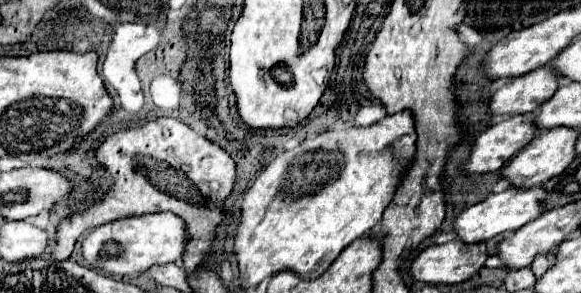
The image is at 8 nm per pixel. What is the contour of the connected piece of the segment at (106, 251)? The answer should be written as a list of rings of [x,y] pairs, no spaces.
[[[157,212],[133,218],[121,218],[109,224],[95,228],[83,240],[83,256],[85,260],[103,274],[109,276],[133,276],[143,274],[151,266],[179,262],[185,254],[185,246],[189,242],[185,222],[171,212]]]

